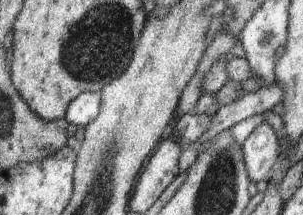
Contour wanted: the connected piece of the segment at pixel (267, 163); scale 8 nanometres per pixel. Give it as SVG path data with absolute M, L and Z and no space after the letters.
M268 122L261 123L242 144L242 157L252 183L268 181L279 153L277 135Z

